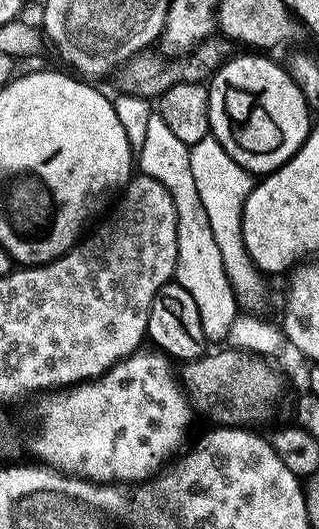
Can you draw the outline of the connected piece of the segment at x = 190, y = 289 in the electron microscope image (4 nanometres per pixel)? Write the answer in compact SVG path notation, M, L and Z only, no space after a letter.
M154 111L146 129L145 144L138 148L138 169L141 174L158 181L174 201L175 217L178 220L178 257L176 258L175 282L178 282L194 299L202 317L203 335L207 342L225 342L238 316L238 304L222 265L222 253L215 244L209 217L202 207L198 187L191 172L189 153L191 148L175 136L166 126L159 112Z

